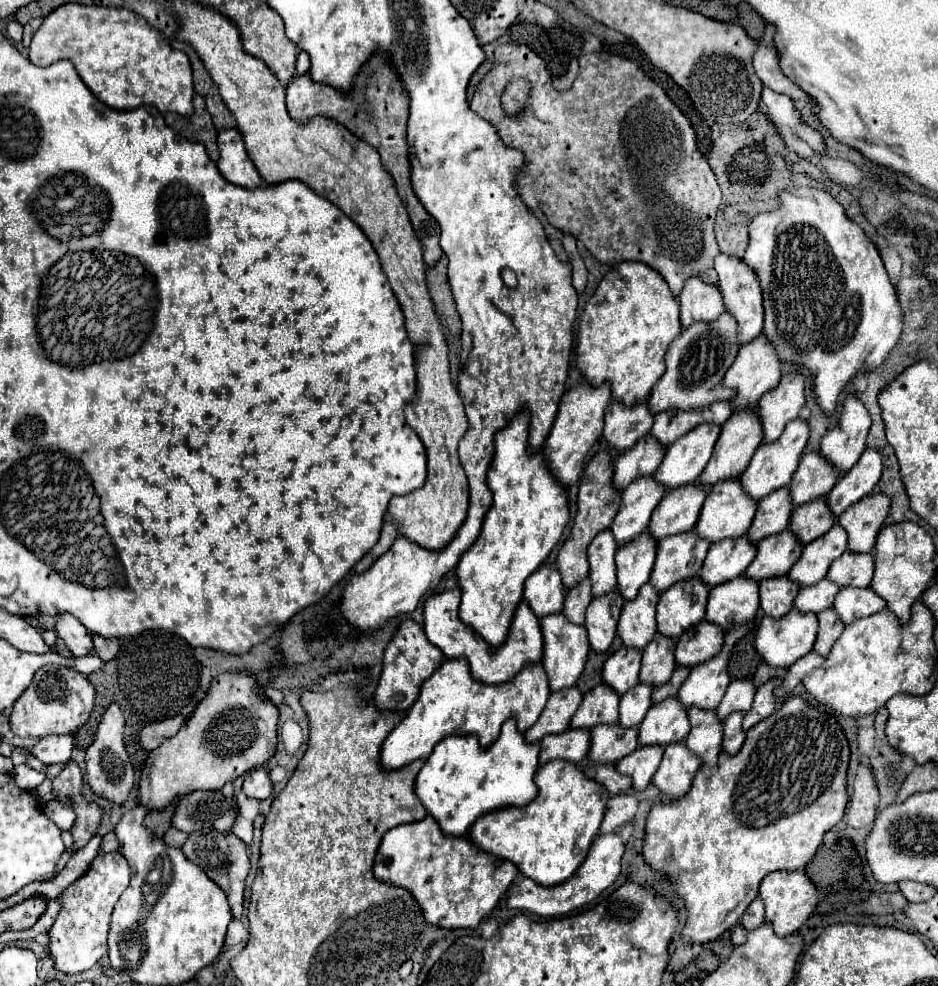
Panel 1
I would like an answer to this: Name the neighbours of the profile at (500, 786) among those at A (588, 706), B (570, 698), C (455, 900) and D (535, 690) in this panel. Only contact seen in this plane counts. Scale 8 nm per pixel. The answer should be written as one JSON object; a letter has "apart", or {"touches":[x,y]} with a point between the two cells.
{"A":"apart","B":{"touches":[527,740]},"C":{"touches":[442,831]},"D":{"touches":[477,738]}}

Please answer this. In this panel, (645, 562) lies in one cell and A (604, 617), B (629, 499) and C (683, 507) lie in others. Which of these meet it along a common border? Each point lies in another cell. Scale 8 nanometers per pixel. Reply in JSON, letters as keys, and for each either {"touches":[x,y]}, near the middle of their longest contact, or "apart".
{"A":{"touches":[621,595]},"B":{"touches":[634,538]},"C":{"touches":[651,536]}}

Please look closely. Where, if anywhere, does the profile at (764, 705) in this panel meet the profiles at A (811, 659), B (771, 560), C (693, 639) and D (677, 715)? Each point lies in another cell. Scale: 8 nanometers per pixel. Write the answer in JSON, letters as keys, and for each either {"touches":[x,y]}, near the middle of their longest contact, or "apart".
{"A":{"touches":[777,687]},"B":"apart","C":"apart","D":"apart"}

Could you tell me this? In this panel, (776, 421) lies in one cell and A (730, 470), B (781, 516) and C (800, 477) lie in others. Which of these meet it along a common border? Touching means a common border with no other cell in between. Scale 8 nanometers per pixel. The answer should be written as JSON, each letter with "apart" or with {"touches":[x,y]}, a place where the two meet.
{"A":{"touches":[759,423]},"B":"apart","C":"apart"}

